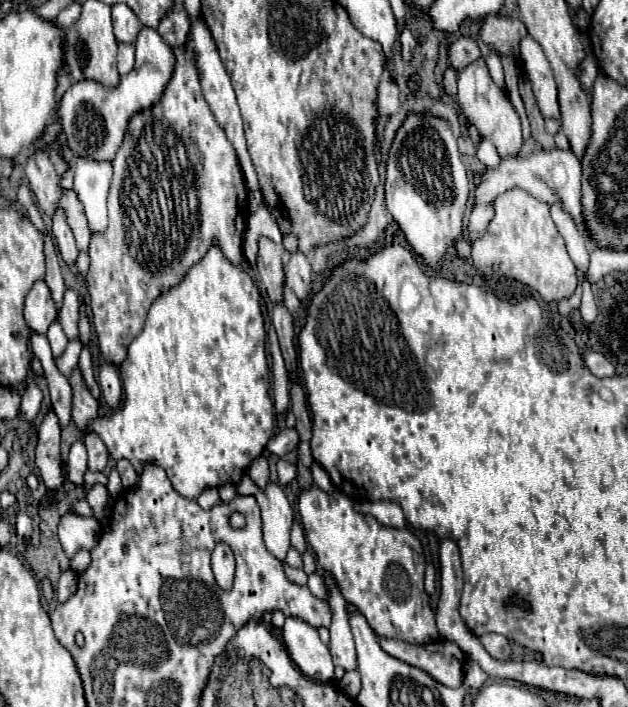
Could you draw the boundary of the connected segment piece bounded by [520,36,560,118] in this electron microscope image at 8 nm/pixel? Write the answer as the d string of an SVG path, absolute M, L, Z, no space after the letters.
M530 36L522 38L520 60L522 60L526 76L532 84L532 90L536 94L542 116L560 118L560 106L558 106L558 98L556 98L556 82L552 76L552 68L548 64L548 60L544 58L540 44L534 38L530 38Z

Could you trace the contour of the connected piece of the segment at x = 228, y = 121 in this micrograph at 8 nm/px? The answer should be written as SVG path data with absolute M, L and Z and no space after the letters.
M190 16L190 32L188 36L194 36L194 52L198 54L196 56L196 68L198 68L198 78L200 78L200 84L202 84L202 92L204 92L204 98L208 100L208 106L216 118L216 122L224 128L226 132L226 138L232 142L234 150L236 150L236 156L238 156L238 162L240 162L240 168L242 168L242 174L244 174L244 182L246 182L246 188L250 192L258 190L258 176L256 176L256 170L252 166L252 160L250 160L250 154L248 154L248 148L246 148L246 138L244 138L244 128L242 128L242 116L240 116L240 108L238 108L238 102L236 102L236 94L234 94L234 88L230 84L230 76L218 56L218 50L216 50L216 44L212 40L212 34L208 30L208 26L204 26L204 22L200 18L192 18Z

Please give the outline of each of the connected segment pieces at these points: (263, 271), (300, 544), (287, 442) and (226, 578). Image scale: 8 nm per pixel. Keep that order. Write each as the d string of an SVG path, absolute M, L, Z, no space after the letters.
M260 238L260 252L258 252L258 272L262 278L262 284L268 292L268 298L272 304L282 302L282 290L284 290L284 268L282 268L282 254L284 246L276 244L268 238Z
M294 522L294 526L292 526L292 534L290 534L290 542L292 542L292 546L294 546L296 550L300 550L300 552L304 552L304 550L306 550L304 528L302 528L302 524L300 524L300 522Z
M284 428L282 432L278 432L270 442L268 442L268 450L274 454L274 456L284 456L286 452L294 450L298 446L300 438L298 438L298 432L294 428Z
M220 542L212 552L212 570L220 588L232 588L232 574L234 574L234 554L228 544Z

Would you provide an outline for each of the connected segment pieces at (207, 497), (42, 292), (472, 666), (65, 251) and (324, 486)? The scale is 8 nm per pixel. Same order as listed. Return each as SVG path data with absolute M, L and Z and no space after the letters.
M206 488L206 490L198 496L198 504L200 504L204 510L210 510L210 508L216 506L218 502L220 502L218 488Z
M38 280L28 292L26 304L24 304L24 318L28 322L28 328L40 334L46 334L52 320L58 318L58 308L44 280Z
M466 662L466 672L464 672L464 686L468 686L468 688L472 688L472 690L478 690L478 688L482 688L484 686L484 682L486 682L486 674L484 674L484 670L476 664L476 662Z
M56 210L56 214L52 216L52 236L56 238L56 244L58 244L58 250L60 250L62 258L64 258L64 262L66 264L76 264L78 248L76 248L72 230L66 224L64 210Z
M312 462L312 466L310 466L310 474L312 474L312 478L314 478L314 484L316 484L320 490L334 490L328 472L326 472L318 462Z

